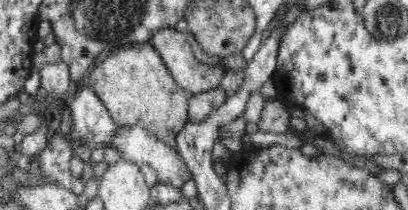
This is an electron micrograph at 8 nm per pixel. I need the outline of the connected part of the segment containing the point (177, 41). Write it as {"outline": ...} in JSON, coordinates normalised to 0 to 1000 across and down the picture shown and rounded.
{"outline":[[[429,129],[377,148],[363,200],[392,262],[431,395],[461,448],[534,419],[544,395],[544,362],[559,333],[551,314],[525,314],[525,300],[507,314],[505,300],[485,295],[456,190],[453,152],[441,152]]]}

